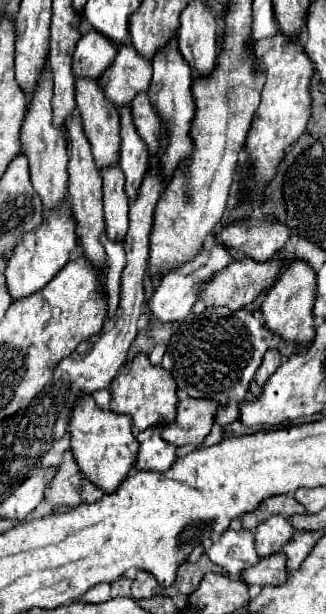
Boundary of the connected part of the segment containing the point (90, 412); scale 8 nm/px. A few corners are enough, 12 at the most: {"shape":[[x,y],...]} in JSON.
{"shape":[[93,397],[73,411],[71,451],[113,493],[139,449],[129,417]]}

